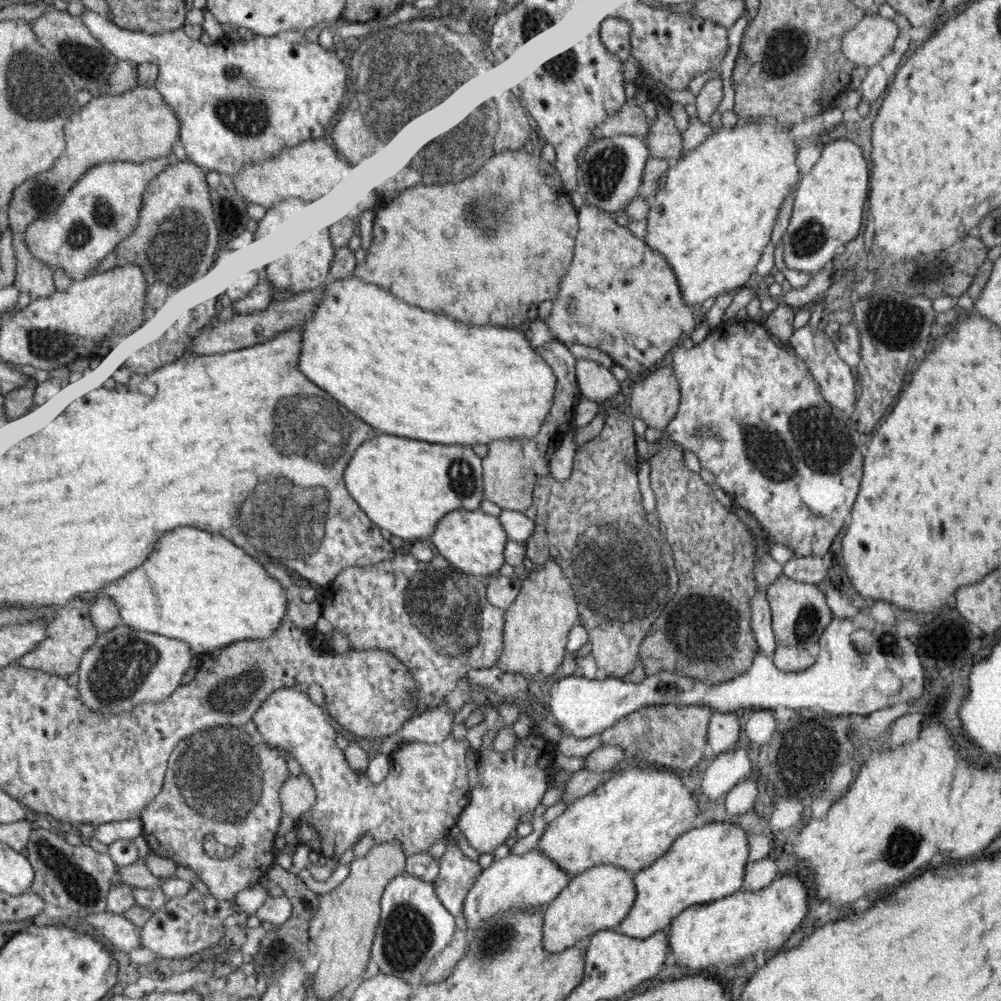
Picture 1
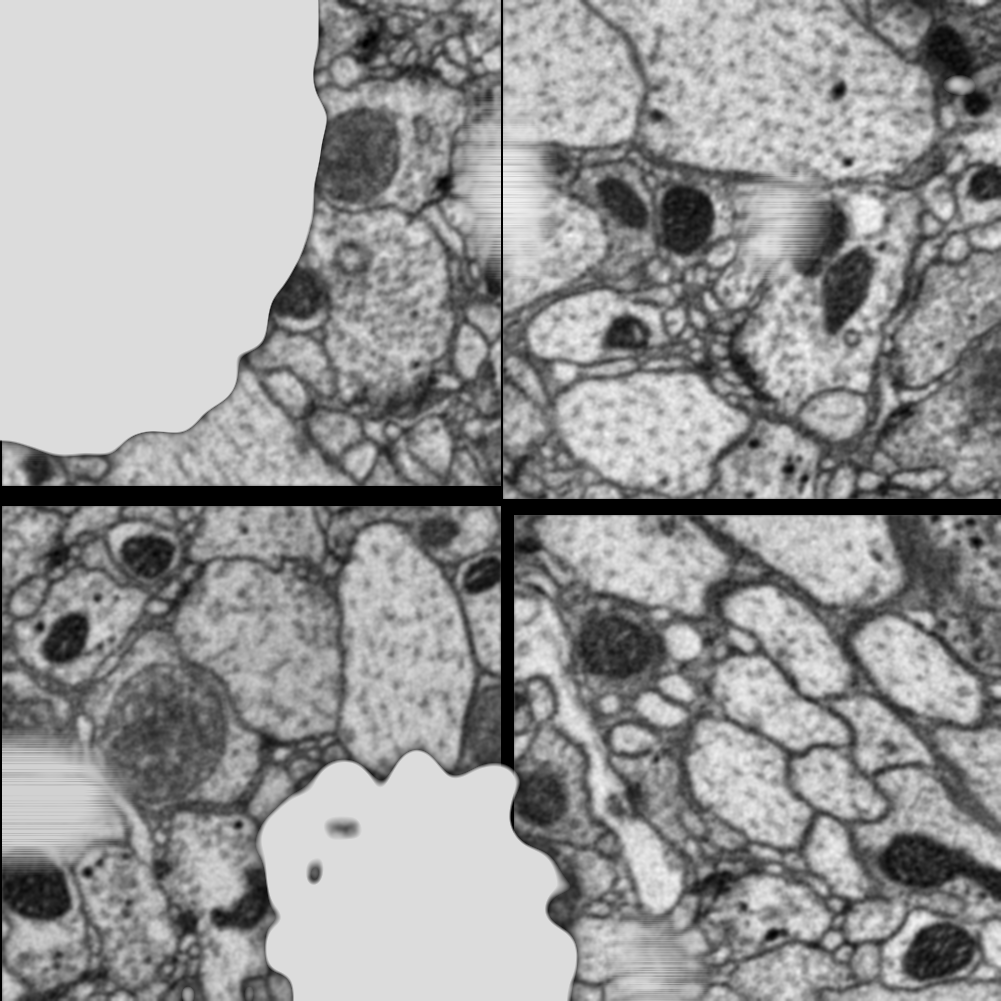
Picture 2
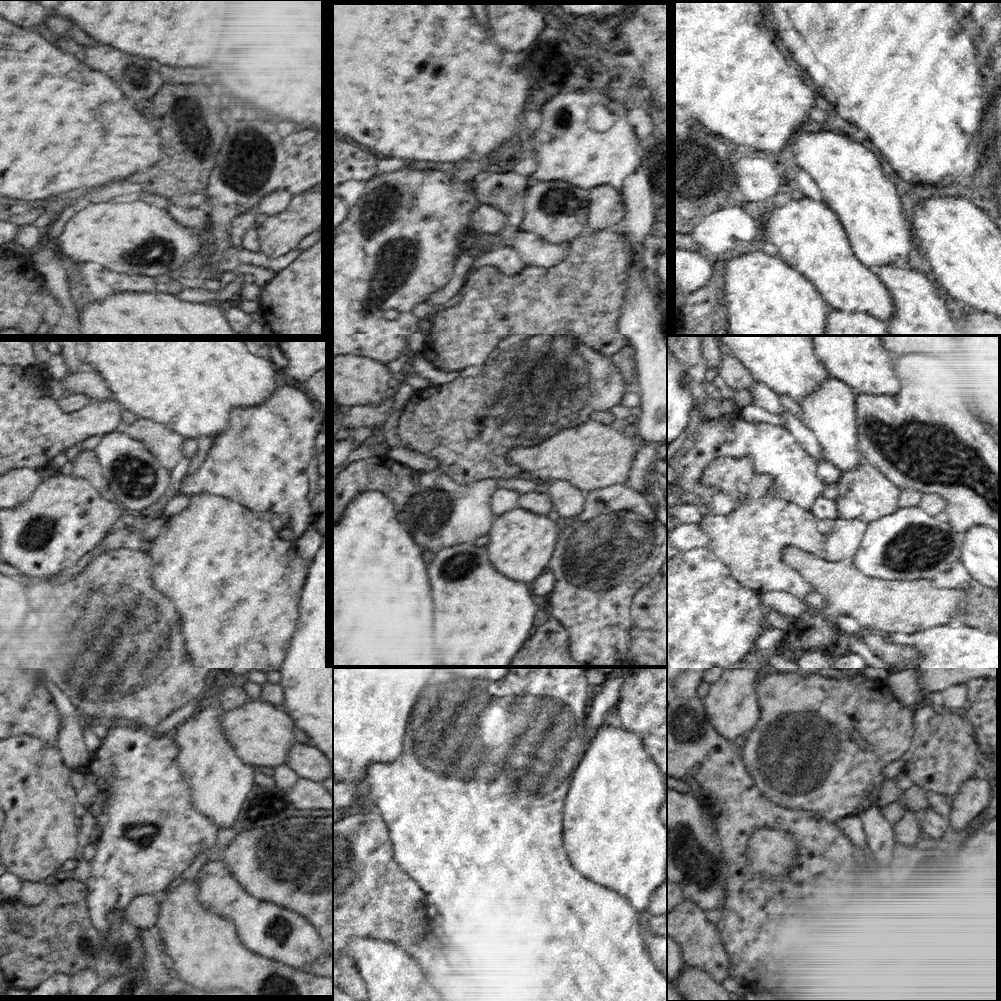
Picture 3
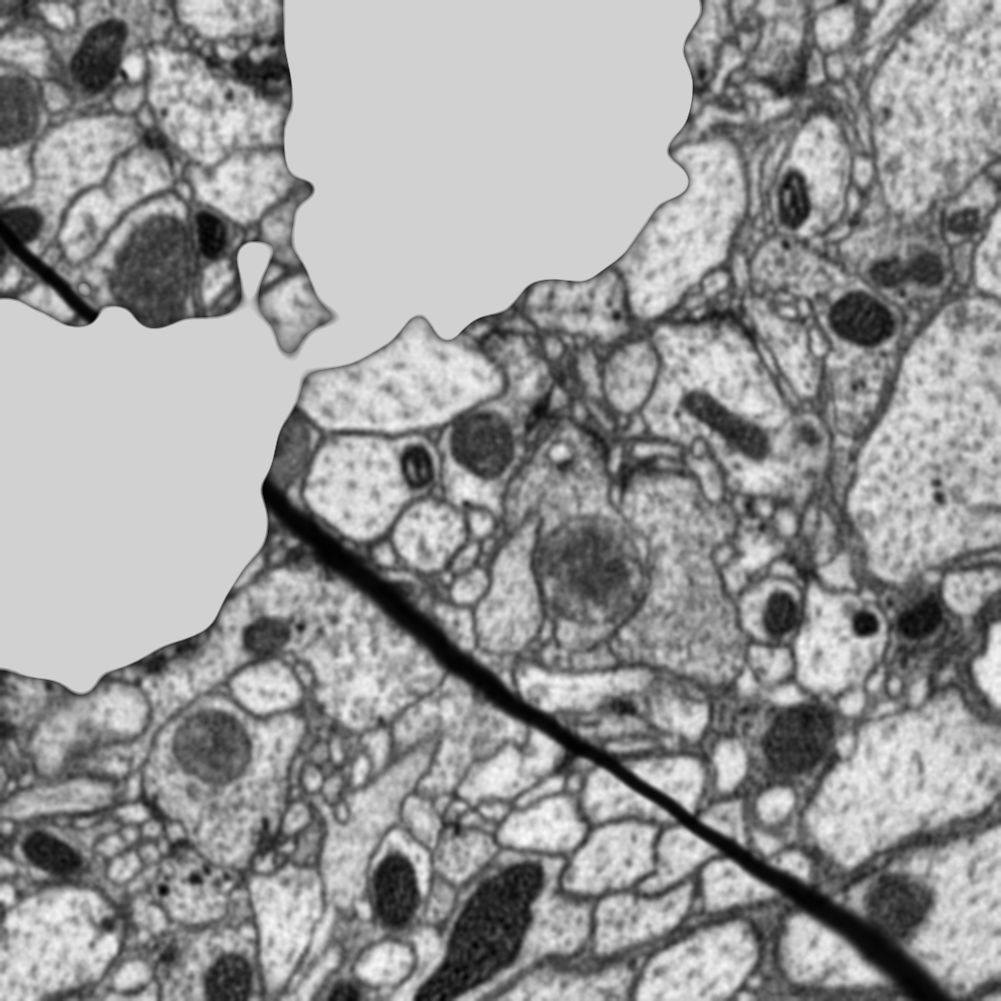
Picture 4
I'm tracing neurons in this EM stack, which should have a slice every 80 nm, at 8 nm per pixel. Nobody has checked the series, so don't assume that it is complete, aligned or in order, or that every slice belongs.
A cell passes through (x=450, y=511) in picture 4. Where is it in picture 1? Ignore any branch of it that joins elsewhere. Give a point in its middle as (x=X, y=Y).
(x=474, y=542)

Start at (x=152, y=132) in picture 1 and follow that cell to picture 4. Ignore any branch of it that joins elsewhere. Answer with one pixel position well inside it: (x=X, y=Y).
(x=80, y=153)

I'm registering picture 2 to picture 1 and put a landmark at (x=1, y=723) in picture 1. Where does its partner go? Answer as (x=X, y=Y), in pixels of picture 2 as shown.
(x=389, y=378)

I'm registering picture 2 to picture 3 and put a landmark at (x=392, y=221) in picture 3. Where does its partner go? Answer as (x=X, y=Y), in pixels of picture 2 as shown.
(x=829, y=249)

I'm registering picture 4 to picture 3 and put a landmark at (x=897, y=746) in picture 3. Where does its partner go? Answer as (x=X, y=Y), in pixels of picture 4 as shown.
(x=204, y=850)

